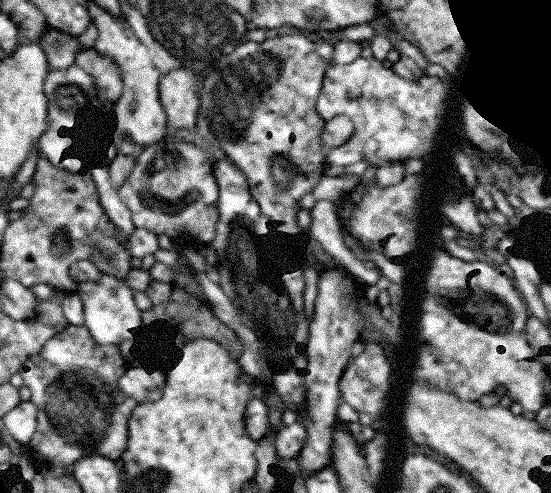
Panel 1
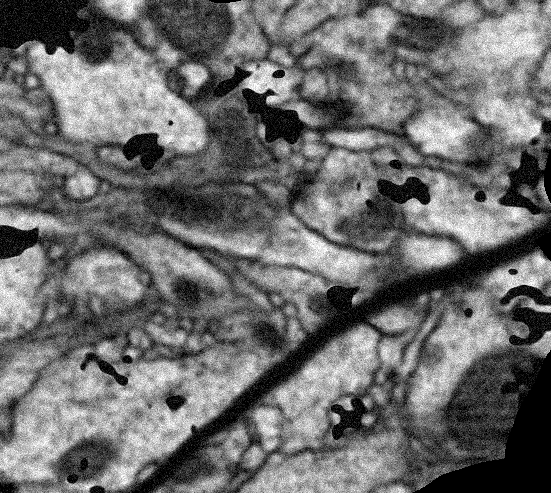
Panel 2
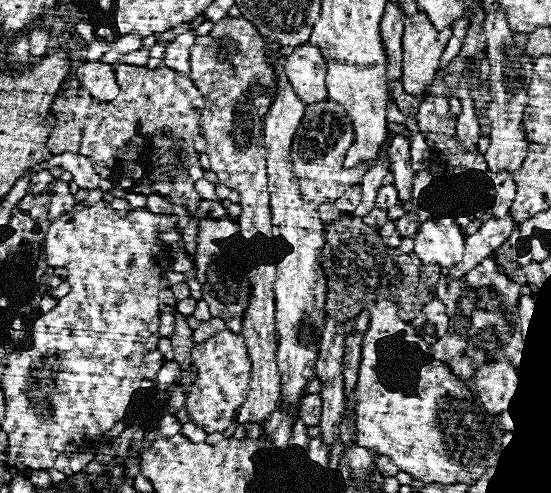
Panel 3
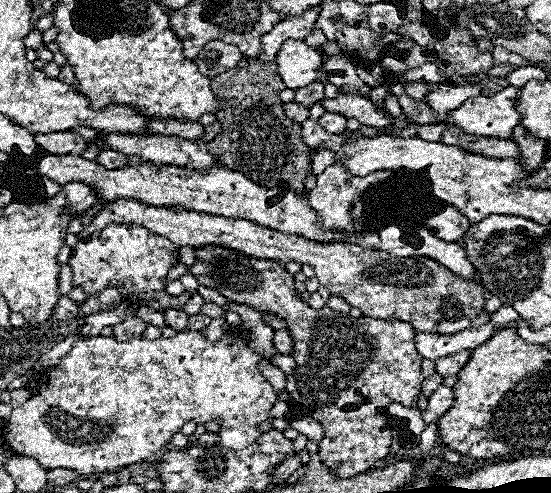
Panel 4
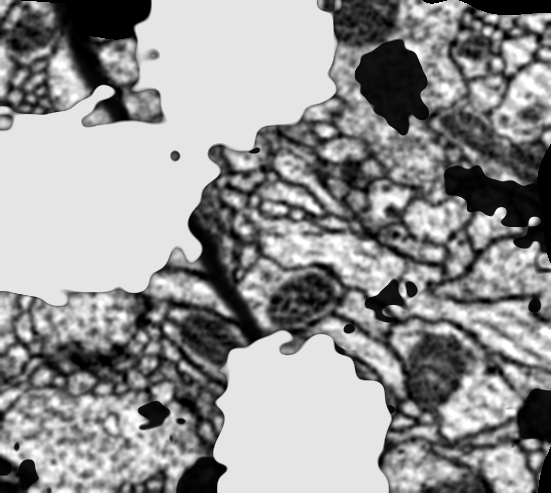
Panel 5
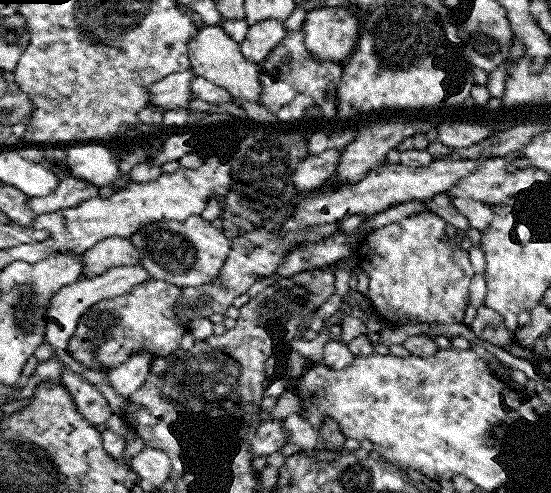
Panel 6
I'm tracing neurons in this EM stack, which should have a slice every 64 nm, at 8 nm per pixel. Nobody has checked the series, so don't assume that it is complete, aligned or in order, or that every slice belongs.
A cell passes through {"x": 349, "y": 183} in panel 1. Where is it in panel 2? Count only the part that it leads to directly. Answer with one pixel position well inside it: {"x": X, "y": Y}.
{"x": 295, "y": 333}

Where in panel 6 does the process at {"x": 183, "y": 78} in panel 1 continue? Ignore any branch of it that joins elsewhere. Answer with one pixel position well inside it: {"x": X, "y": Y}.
{"x": 117, "y": 252}

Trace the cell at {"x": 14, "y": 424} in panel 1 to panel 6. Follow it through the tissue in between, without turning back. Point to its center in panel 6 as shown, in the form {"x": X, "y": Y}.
{"x": 260, "y": 39}

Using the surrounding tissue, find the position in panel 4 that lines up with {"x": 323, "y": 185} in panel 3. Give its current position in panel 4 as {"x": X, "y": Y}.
{"x": 334, "y": 186}

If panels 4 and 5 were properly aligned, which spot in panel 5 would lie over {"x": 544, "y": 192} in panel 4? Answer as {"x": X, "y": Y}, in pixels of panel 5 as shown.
{"x": 475, "y": 300}

